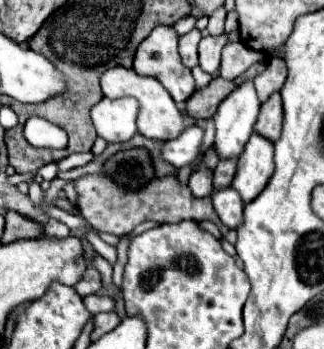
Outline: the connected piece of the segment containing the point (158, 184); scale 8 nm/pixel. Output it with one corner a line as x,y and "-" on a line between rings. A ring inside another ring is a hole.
85,175
85,177
77,179
77,193
79,193
81,215
99,233
111,233
111,235
123,237
127,233
131,233
143,221
179,223
185,219
189,219
189,221
213,221
219,227
221,235
227,235
231,231
217,217
209,197
201,197
201,199
193,197
191,189
187,185
179,185
175,177
155,179
141,191
127,191
123,187
117,187
105,175

